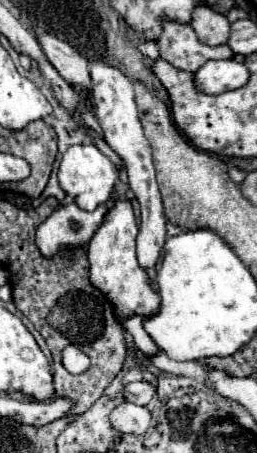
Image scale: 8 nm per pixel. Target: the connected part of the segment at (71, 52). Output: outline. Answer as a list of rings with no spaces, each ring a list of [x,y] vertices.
[[[39,32],[37,42],[41,44],[47,60],[55,66],[55,70],[73,86],[77,86],[79,92],[89,92],[91,78],[89,78],[89,66],[87,60],[67,42],[59,40],[53,34]]]

